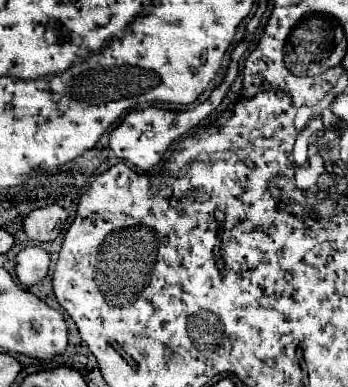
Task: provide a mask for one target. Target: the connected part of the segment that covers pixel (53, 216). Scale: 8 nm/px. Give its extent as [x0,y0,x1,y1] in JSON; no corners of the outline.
[23,205,69,243]

